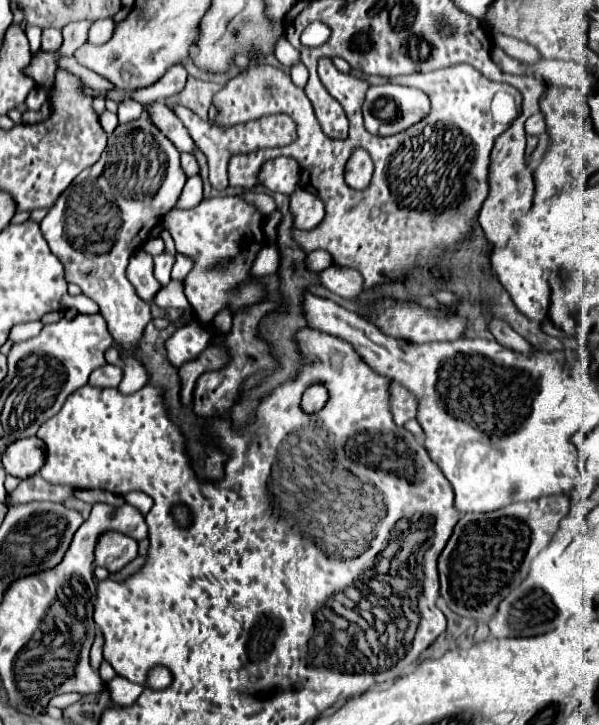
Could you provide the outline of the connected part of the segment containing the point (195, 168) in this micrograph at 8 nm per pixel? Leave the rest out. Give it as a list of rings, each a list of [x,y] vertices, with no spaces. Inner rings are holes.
[[[181,153],[181,167],[185,171],[185,175],[197,175],[199,173],[199,165],[197,165],[197,159],[195,155],[191,153]]]

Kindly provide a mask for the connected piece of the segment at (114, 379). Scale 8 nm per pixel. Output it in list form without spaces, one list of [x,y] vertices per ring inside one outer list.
[[[105,363],[103,367],[95,369],[89,377],[89,385],[93,387],[117,387],[123,379],[123,369],[117,365]]]

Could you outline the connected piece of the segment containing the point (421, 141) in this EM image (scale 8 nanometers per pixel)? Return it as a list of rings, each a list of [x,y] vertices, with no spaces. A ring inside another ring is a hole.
[[[327,57],[319,59],[319,77],[329,95],[337,99],[347,113],[349,137],[343,141],[325,137],[305,91],[297,87],[283,69],[265,63],[251,65],[247,71],[229,79],[227,85],[213,95],[213,107],[217,109],[213,123],[219,127],[233,127],[271,113],[287,113],[295,119],[299,131],[295,143],[233,155],[228,165],[229,185],[249,190],[260,184],[257,173],[265,161],[279,156],[293,157],[303,171],[303,179],[309,179],[309,185],[325,203],[325,217],[315,229],[291,229],[295,243],[307,253],[325,249],[331,253],[333,263],[357,269],[363,275],[367,289],[387,277],[401,275],[407,267],[419,261],[429,261],[445,245],[461,241],[463,235],[469,233],[471,219],[479,213],[489,193],[487,169],[493,141],[509,127],[509,123],[499,123],[493,117],[491,101],[495,93],[501,91],[513,95],[519,109],[521,93],[507,83],[489,81],[469,65],[391,77],[391,83],[425,91],[431,101],[431,111],[421,123],[415,123],[397,135],[377,137],[363,127],[361,117],[363,95],[359,93],[359,87],[369,87],[369,83],[349,73],[341,73]],[[359,147],[365,149],[375,163],[373,179],[369,187],[361,191],[345,183],[347,155]]]

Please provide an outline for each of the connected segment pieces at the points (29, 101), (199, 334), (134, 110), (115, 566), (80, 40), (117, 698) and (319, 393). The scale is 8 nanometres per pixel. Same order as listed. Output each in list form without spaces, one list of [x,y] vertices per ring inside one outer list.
[[[36,87],[27,95],[27,99],[25,99],[25,105],[29,107],[29,109],[33,109],[33,111],[39,111],[43,104],[47,101],[46,93],[44,88]]]
[[[193,321],[193,323],[177,329],[165,341],[169,363],[175,367],[181,367],[183,363],[197,359],[199,353],[207,349],[209,339],[211,339],[211,329],[201,325],[199,321]]]
[[[125,99],[125,101],[119,103],[119,111],[117,111],[119,123],[137,119],[137,117],[141,117],[141,113],[143,113],[143,105],[139,101],[135,101],[135,99]]]
[[[105,531],[97,539],[95,547],[95,565],[105,567],[107,571],[115,573],[125,567],[137,555],[137,541],[119,533],[119,531]]]
[[[75,21],[75,23],[69,23],[65,25],[63,29],[63,45],[61,45],[61,51],[59,51],[59,57],[65,55],[65,57],[73,57],[73,53],[85,43],[87,39],[87,31],[89,31],[89,21]]]
[[[113,677],[109,683],[109,695],[113,697],[113,703],[115,705],[131,705],[144,690],[145,686],[131,683],[123,677]]]
[[[311,385],[305,389],[301,399],[301,409],[305,413],[317,413],[327,403],[327,389],[325,385]]]

